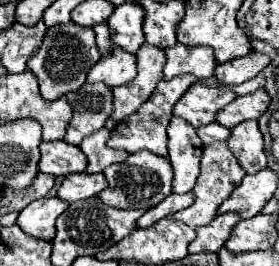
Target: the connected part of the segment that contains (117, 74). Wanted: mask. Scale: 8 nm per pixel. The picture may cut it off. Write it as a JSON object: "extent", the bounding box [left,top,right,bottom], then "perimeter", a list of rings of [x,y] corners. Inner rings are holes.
{"extent":[87,23,135,87],"perimeter":[[[99,23],[93,27],[97,33],[97,45],[103,57],[91,67],[87,81],[103,81],[109,87],[123,85],[135,77],[135,55],[111,45],[107,23]]]}

